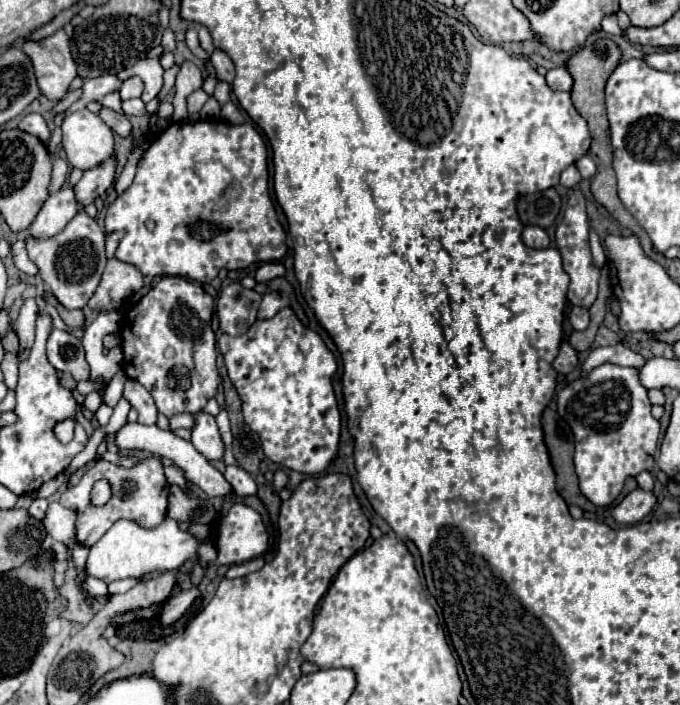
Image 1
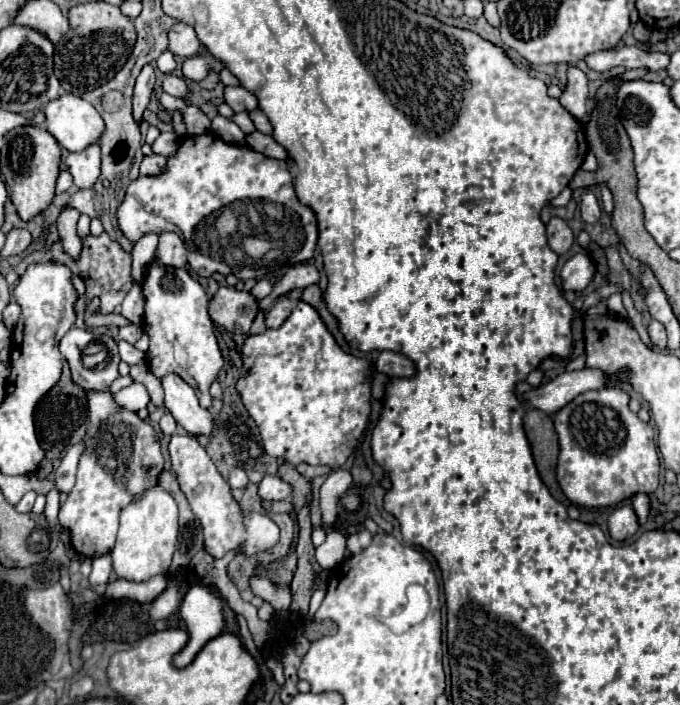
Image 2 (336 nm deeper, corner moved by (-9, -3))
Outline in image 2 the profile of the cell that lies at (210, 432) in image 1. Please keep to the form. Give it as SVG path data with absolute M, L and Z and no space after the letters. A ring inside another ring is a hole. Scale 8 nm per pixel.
M164 376L164 406L172 412L178 424L182 424L190 434L204 434L210 436L212 432L212 414L200 408L196 392L188 386L180 376Z

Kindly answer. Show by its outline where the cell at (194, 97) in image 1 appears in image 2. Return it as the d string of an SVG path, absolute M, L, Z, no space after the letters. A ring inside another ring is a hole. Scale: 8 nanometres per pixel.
M166 74L166 76L164 76L164 80L162 80L162 90L168 92L170 96L176 96L176 98L188 96L188 88L186 88L184 78L178 78L178 76L174 76L174 74Z

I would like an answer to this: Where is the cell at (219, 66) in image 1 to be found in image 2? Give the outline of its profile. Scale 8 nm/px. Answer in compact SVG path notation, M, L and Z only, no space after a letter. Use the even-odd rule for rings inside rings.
M238 86L238 88L226 88L224 92L226 104L236 110L236 112L252 112L258 108L258 100L252 92L248 92L246 88Z

